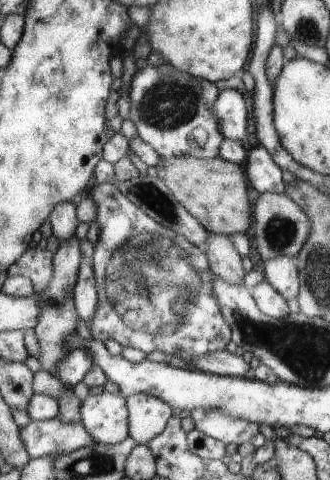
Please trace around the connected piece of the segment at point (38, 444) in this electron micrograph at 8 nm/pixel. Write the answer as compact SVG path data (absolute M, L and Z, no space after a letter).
M58 417L30 421L20 428L23 446L31 459L52 454L71 454L93 442L82 422L63 422Z

